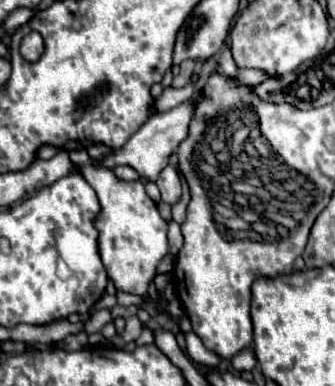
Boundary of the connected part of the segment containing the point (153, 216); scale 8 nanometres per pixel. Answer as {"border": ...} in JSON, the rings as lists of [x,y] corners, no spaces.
{"border":[[[85,149],[71,151],[69,155],[81,167],[81,175],[95,189],[101,203],[101,213],[95,225],[99,229],[99,251],[107,267],[107,275],[113,279],[115,289],[133,295],[145,295],[159,261],[169,253],[167,221],[163,221],[159,215],[141,181],[127,183],[117,179],[111,169],[95,167]]]}

